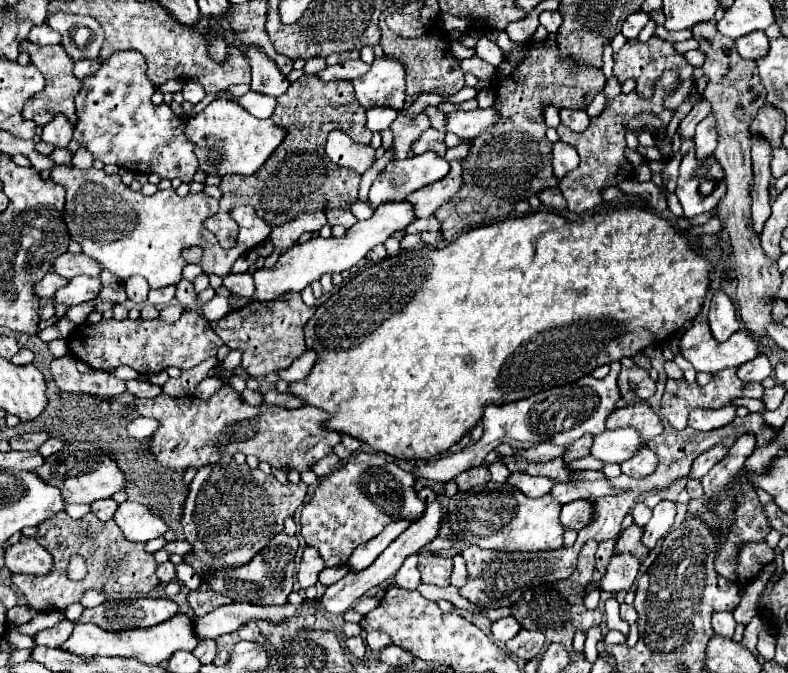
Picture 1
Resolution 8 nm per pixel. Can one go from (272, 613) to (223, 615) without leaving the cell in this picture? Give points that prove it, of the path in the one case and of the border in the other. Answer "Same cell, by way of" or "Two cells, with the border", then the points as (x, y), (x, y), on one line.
Same cell, by way of (248, 611)

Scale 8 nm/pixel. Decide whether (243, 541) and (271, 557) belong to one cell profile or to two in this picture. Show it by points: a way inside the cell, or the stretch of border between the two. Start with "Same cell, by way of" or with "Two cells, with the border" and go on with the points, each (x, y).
Two cells, with the border (205, 579), (209, 573), (217, 573), (227, 569), (238, 569), (240, 566), (245, 566), (265, 549), (266, 544), (274, 536), (284, 531)

